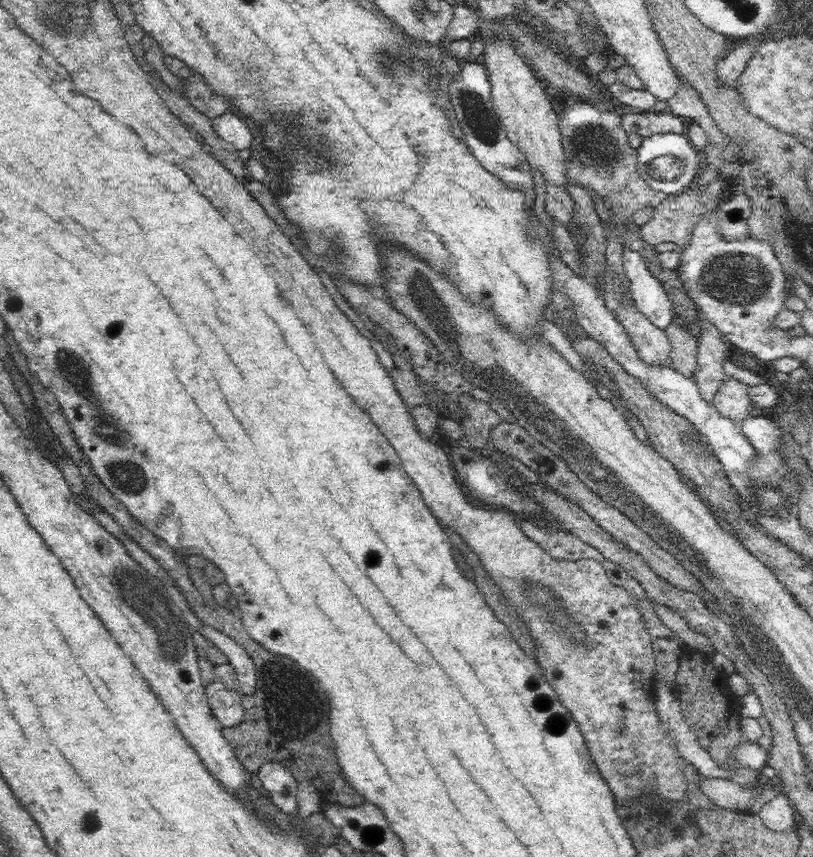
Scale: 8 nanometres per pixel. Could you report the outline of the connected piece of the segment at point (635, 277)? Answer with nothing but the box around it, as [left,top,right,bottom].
[623,248,676,329]

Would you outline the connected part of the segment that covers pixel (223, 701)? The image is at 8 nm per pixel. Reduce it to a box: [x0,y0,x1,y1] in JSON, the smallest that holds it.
[205,680,245,727]

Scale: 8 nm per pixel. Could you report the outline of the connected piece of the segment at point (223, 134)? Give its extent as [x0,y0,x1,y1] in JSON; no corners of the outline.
[211,112,253,150]

